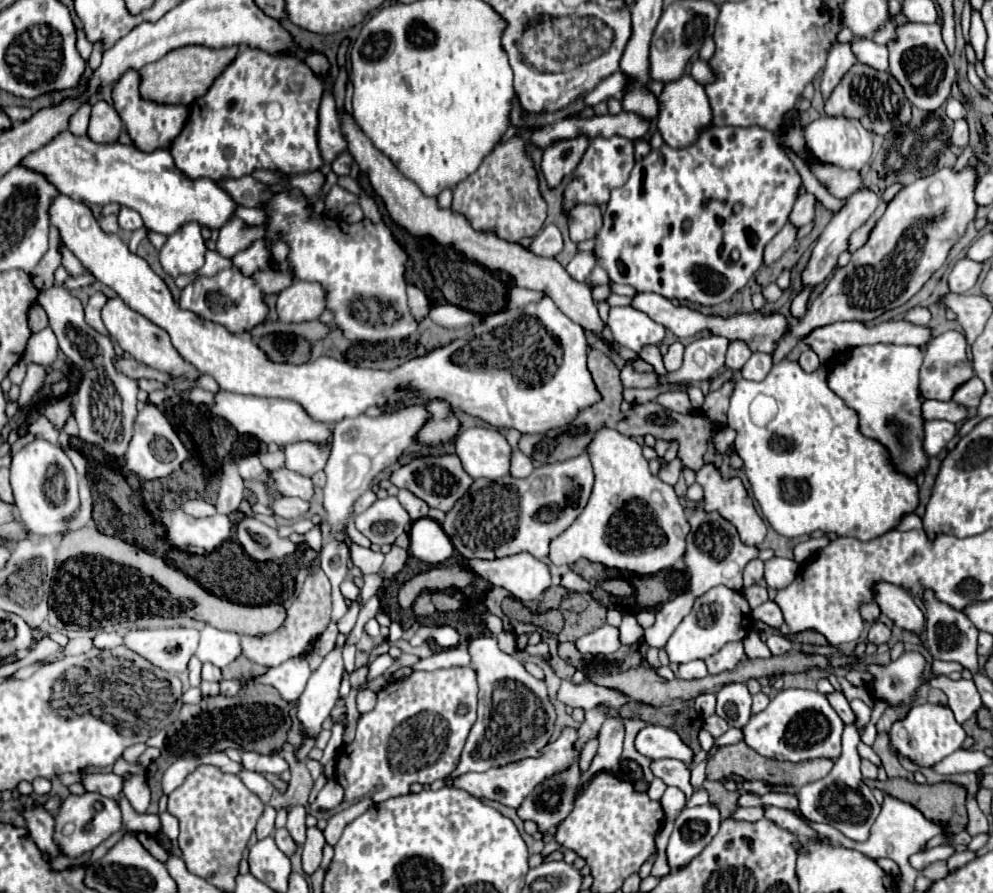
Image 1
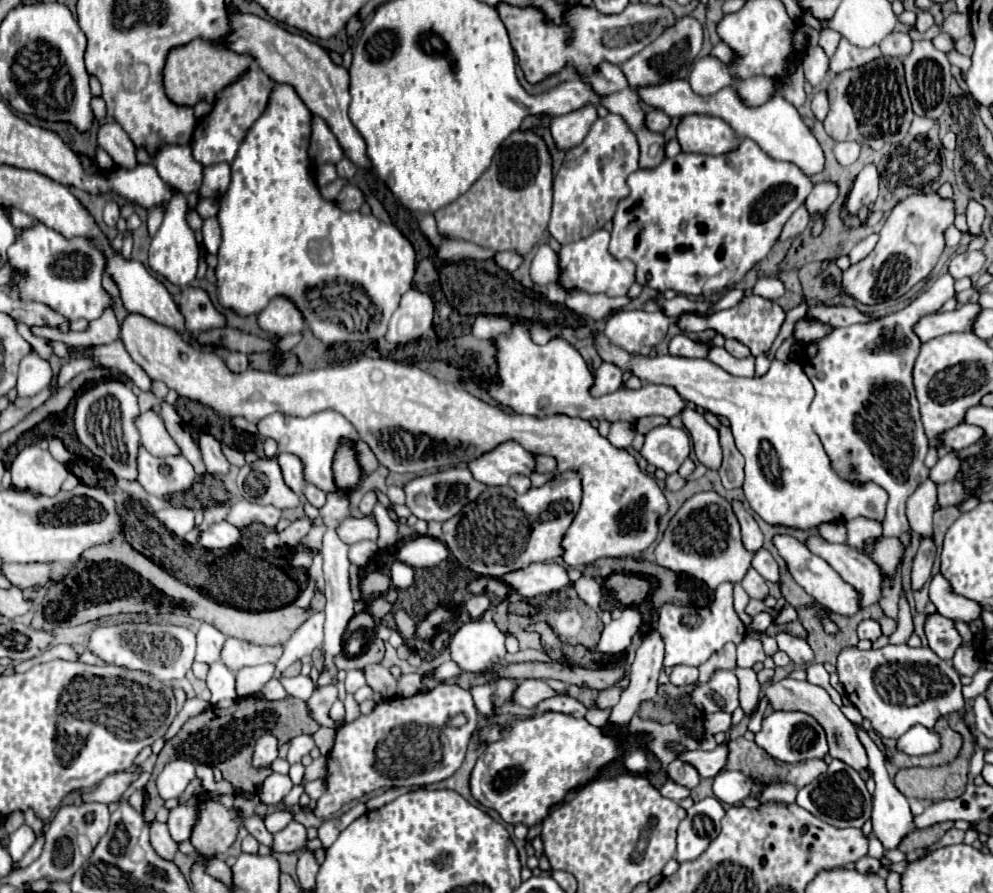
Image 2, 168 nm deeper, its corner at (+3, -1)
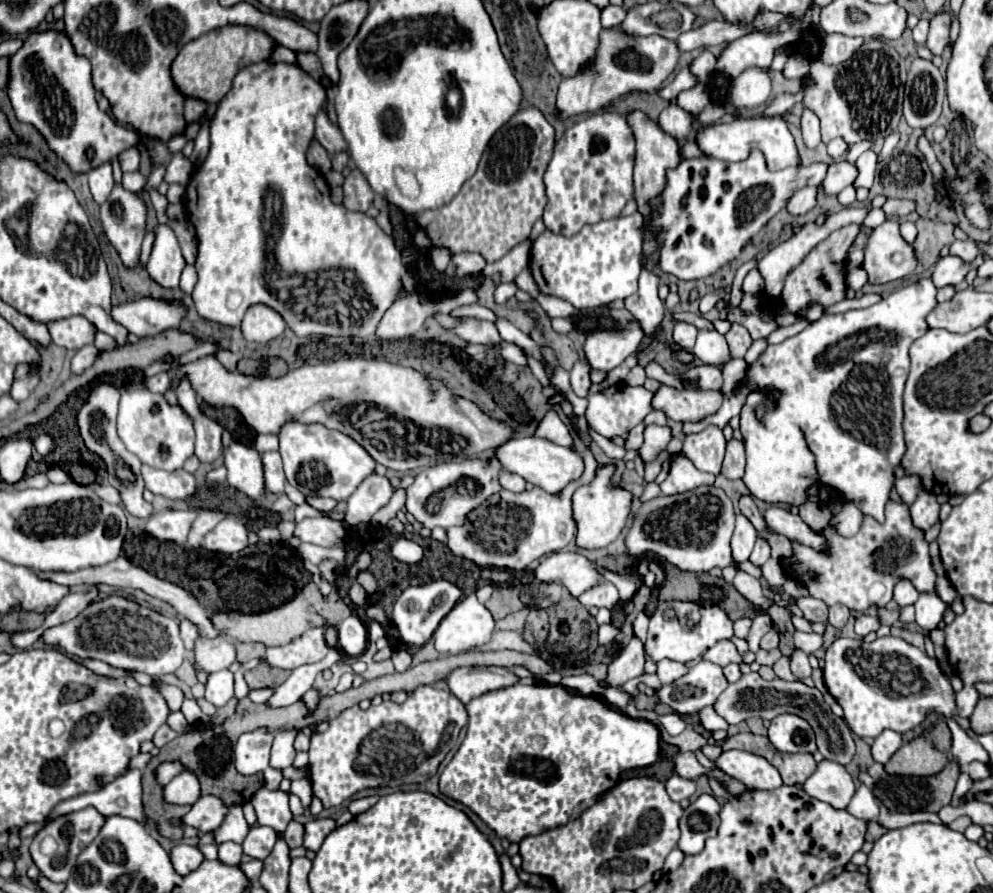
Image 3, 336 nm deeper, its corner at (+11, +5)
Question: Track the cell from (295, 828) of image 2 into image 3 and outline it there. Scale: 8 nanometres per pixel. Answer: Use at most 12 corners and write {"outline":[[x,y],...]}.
{"outline":[[252,826],[242,850],[264,860],[276,842],[276,830]]}

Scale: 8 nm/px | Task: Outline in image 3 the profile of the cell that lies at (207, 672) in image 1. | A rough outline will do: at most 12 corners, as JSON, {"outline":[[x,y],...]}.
{"outline":[[230,670],[208,676],[206,700],[216,708],[234,696]]}

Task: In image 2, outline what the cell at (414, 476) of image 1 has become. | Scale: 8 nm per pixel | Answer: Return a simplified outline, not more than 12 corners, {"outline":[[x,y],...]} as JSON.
{"outline":[[468,468],[404,484],[420,520],[444,522],[486,486]]}

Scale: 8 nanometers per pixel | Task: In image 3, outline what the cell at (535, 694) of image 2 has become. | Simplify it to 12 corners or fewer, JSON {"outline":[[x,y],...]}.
{"outline":[[466,666],[446,676],[462,704],[518,676],[500,666]]}

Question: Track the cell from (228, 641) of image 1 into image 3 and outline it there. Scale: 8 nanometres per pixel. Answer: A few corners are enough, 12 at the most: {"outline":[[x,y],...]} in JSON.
{"outline":[[180,620],[180,638],[186,650],[198,638],[196,626]]}

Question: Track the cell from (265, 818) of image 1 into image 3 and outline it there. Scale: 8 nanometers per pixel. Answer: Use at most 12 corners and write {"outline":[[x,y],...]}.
{"outline":[[236,842],[218,846],[218,860],[226,866],[238,866],[242,846]]}

